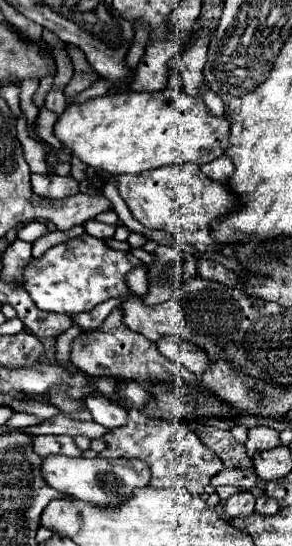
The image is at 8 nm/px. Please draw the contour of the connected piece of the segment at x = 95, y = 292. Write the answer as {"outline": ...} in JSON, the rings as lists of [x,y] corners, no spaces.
{"outline":[[[83,233],[47,249],[39,259],[31,257],[31,261],[23,269],[23,281],[27,293],[41,311],[65,313],[73,317],[77,313],[91,311],[105,299],[127,297],[129,289],[125,285],[125,275],[139,263],[141,261],[131,253],[113,251],[105,247],[101,239]]]}

